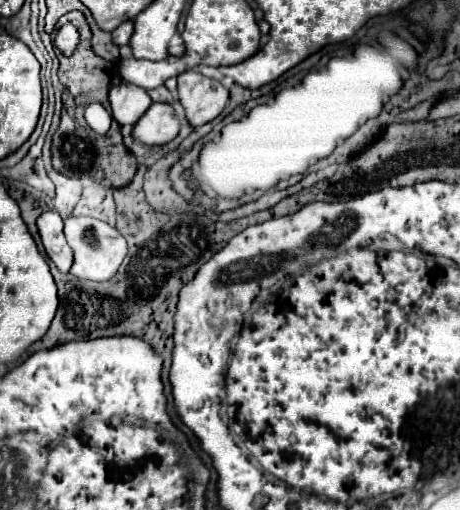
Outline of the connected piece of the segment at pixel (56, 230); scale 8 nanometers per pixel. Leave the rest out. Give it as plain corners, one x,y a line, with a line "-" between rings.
57,211
43,213
37,219
37,227
39,227
39,235
41,235
47,257
57,265
61,273
69,273
71,263
73,263
73,253
63,235
61,215
57,215

